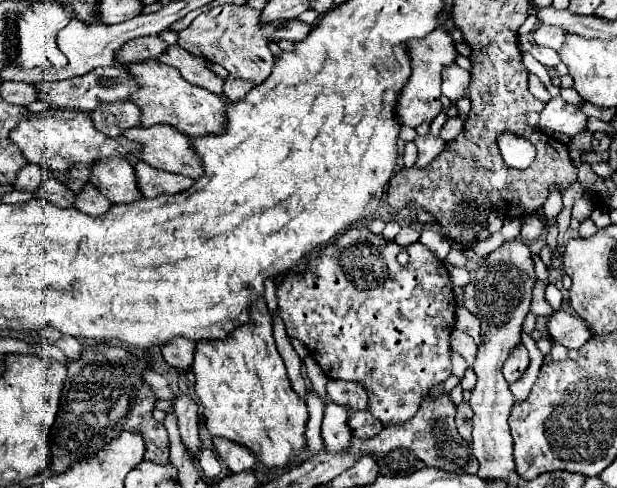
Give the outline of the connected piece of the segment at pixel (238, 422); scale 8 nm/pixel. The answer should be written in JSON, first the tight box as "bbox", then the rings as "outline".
{"bbox":[192,298,308,468],"outline":[[[264,298],[252,300],[252,316],[250,324],[242,324],[232,332],[226,340],[202,340],[196,342],[194,348],[194,362],[192,372],[196,376],[196,396],[200,398],[204,406],[204,418],[206,428],[212,436],[224,436],[228,440],[234,440],[252,452],[256,452],[258,462],[266,468],[284,468],[294,454],[298,454],[304,446],[304,430],[308,422],[308,408],[302,398],[298,398],[292,388],[286,374],[286,366],[276,350],[274,338],[272,338],[272,318],[266,308]]]}

